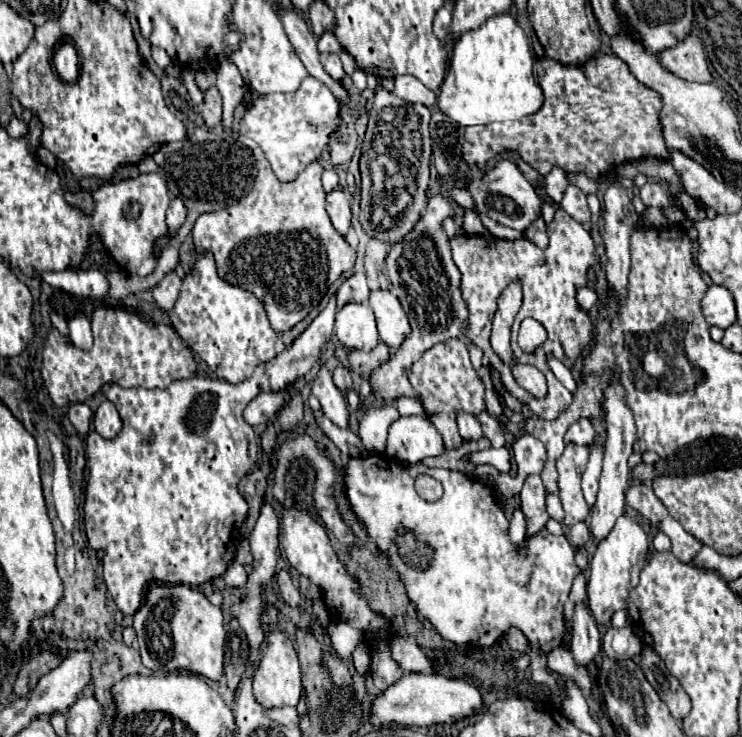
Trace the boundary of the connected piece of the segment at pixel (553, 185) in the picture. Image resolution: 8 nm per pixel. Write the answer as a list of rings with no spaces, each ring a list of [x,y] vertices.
[[[554,167],[554,169],[544,177],[544,181],[546,181],[546,193],[558,203],[558,201],[562,199],[562,195],[564,195],[566,187],[568,187],[568,181],[566,181],[564,171],[558,169],[558,167]]]

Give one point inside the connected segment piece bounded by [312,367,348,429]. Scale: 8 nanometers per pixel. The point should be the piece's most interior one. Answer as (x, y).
(333, 403)

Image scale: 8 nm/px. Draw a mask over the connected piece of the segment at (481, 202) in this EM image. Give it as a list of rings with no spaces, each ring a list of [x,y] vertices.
[[[500,159],[480,179],[468,181],[466,189],[470,191],[470,195],[474,199],[474,209],[464,211],[464,223],[466,223],[464,233],[468,233],[468,235],[482,235],[482,223],[480,223],[482,213],[488,213],[492,219],[496,219],[512,229],[518,229],[518,231],[524,231],[540,215],[540,205],[542,205],[540,197],[536,195],[530,181],[516,167],[516,163],[512,163],[510,159]]]

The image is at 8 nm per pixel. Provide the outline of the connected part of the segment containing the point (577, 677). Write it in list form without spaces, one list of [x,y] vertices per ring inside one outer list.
[[[558,647],[554,651],[548,653],[548,667],[554,671],[554,673],[560,673],[572,681],[576,681],[576,685],[580,689],[588,689],[588,687],[594,687],[588,671],[584,665],[578,665],[572,657],[572,653],[564,647]]]

